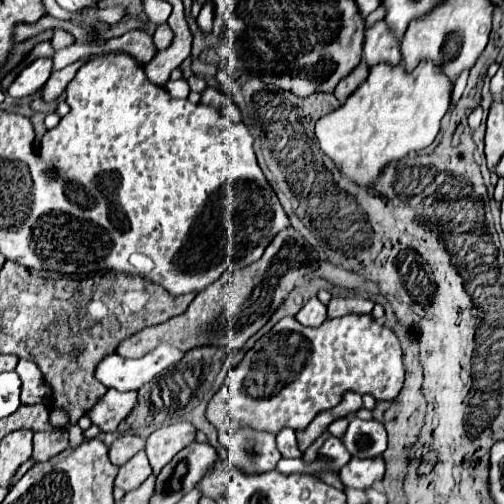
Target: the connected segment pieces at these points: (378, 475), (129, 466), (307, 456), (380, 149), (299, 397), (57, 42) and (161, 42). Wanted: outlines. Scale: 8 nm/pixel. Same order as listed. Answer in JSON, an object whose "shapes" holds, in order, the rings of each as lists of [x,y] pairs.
{"shapes":[[[[351,457],[349,463],[339,471],[339,477],[345,487],[367,489],[375,481],[383,479],[383,473],[385,473],[385,463],[381,457],[373,457],[373,459]]],[[[144,451],[127,461],[115,479],[115,485],[123,491],[137,489],[152,474],[152,469]]],[[[325,431],[303,454],[305,461],[314,461],[318,456],[318,450],[323,445],[324,441],[330,437],[330,433]]],[[[431,61],[419,63],[419,67],[411,73],[407,73],[403,65],[375,65],[375,69],[369,71],[369,77],[363,81],[363,85],[339,109],[331,111],[329,115],[317,121],[319,147],[325,155],[331,157],[337,171],[345,179],[369,189],[379,181],[383,167],[387,167],[391,161],[401,161],[407,157],[409,151],[425,149],[435,141],[439,133],[439,121],[449,107],[449,97],[451,81]]],[[[347,315],[347,317],[339,317],[339,319],[327,319],[323,325],[319,325],[319,327],[305,327],[305,325],[301,325],[295,317],[285,317],[285,319],[281,319],[267,335],[263,335],[249,351],[247,351],[247,355],[243,357],[243,361],[237,365],[237,367],[233,367],[231,371],[229,371],[229,375],[227,375],[227,379],[225,379],[225,385],[213,395],[213,399],[209,401],[209,407],[207,407],[207,419],[217,427],[217,429],[225,429],[225,431],[229,431],[229,433],[233,433],[237,427],[241,427],[241,425],[249,425],[249,427],[255,427],[255,429],[265,429],[265,431],[279,431],[281,427],[291,427],[291,429],[303,429],[303,427],[307,427],[311,421],[313,421],[313,417],[319,413],[319,411],[325,411],[325,409],[331,409],[331,407],[335,407],[337,403],[339,403],[339,399],[343,397],[343,393],[345,391],[357,391],[357,393],[371,393],[375,399],[381,399],[381,401],[391,401],[391,399],[395,399],[397,395],[399,395],[399,391],[401,391],[401,387],[403,387],[403,375],[405,375],[405,371],[403,371],[403,361],[401,361],[401,347],[399,347],[399,341],[397,341],[397,337],[395,337],[395,333],[389,329],[389,327],[383,327],[383,325],[379,325],[371,315]]],[[[55,29],[53,31],[53,39],[51,39],[51,43],[53,43],[53,47],[55,49],[63,49],[63,47],[69,47],[69,45],[73,45],[75,43],[75,37],[67,31],[67,29]]],[[[167,23],[159,25],[159,27],[157,27],[157,31],[155,31],[153,41],[155,41],[157,49],[165,49],[165,47],[169,47],[169,45],[171,45],[171,41],[173,41],[173,31],[171,31],[171,27],[169,27]]]]}

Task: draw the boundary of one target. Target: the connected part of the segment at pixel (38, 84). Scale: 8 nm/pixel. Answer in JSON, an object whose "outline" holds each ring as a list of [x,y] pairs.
{"outline":[[[39,57],[39,59],[35,59],[31,65],[27,65],[27,67],[13,79],[13,83],[9,85],[7,93],[9,93],[13,99],[33,95],[33,93],[35,93],[37,89],[41,89],[41,87],[45,85],[45,81],[49,79],[51,67],[53,67],[53,59],[51,59],[51,57]]]}

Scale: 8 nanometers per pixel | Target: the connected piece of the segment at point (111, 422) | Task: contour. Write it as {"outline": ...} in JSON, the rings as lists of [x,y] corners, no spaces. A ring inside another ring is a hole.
{"outline":[[[107,389],[107,393],[87,415],[92,424],[99,426],[102,432],[112,432],[135,409],[136,404],[137,391]]]}

